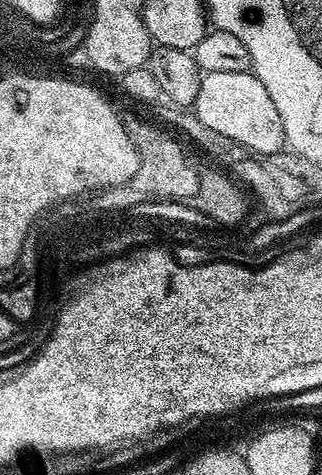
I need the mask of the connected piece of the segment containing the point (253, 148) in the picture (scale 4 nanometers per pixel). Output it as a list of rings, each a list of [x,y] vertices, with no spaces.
[[[220,71],[205,74],[192,109],[197,113],[200,123],[204,123],[204,127],[220,131],[220,135],[240,143],[255,155],[281,153],[286,145],[284,123],[280,123],[280,111],[276,111],[272,95],[268,95],[264,83],[260,83],[260,79],[255,77],[253,72]]]

